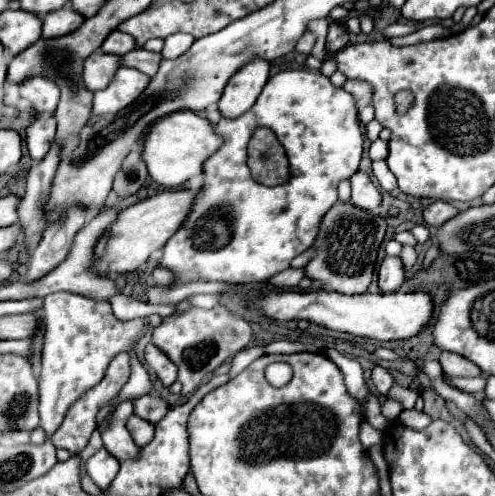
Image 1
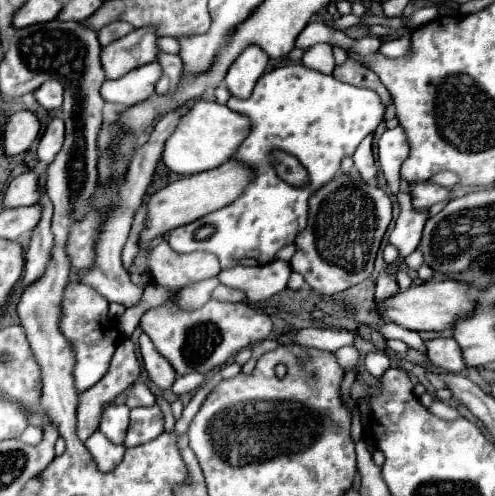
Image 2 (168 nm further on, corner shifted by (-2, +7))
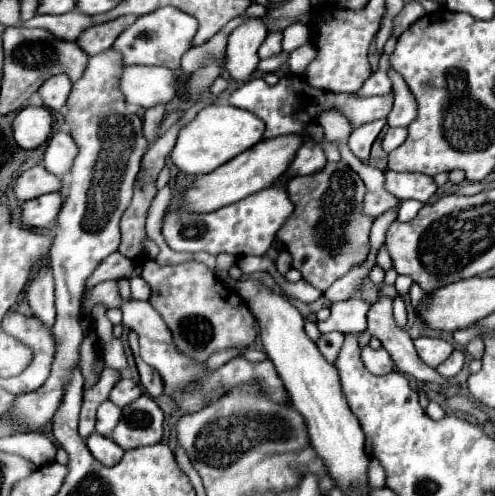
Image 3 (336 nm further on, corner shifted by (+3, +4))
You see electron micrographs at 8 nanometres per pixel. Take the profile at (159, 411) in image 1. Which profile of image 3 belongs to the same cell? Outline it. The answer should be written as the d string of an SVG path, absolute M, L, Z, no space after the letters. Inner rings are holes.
M122 377L122 379L116 383L116 387L112 389L110 401L116 403L118 407L126 407L126 405L130 405L132 401L136 401L140 395L142 395L142 389L140 389L130 377Z

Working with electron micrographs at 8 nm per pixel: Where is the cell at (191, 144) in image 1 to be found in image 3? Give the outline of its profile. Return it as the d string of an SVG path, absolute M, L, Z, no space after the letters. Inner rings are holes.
M208 105L202 111L198 111L194 121L180 129L170 159L184 173L190 175L210 173L216 167L230 161L232 157L236 157L238 153L256 145L262 139L262 131L264 123L250 111L236 109L230 105Z

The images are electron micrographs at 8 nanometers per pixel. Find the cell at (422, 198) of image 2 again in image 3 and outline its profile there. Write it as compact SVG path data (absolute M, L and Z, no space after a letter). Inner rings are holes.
M386 171L386 189L400 201L416 199L426 203L436 193L436 181L422 173L396 173Z

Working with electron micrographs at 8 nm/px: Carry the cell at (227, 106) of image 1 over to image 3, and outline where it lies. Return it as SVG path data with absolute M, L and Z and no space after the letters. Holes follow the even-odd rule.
M246 21L230 33L226 49L226 69L232 81L246 83L258 69L258 47L262 45L266 35L268 31L262 21Z

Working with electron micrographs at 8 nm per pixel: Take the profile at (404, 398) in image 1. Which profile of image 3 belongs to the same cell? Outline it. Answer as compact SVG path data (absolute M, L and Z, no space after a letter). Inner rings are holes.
M336 331L322 335L320 341L318 341L320 353L324 355L324 359L326 359L328 363L336 363L342 345L344 345L344 333L336 333Z

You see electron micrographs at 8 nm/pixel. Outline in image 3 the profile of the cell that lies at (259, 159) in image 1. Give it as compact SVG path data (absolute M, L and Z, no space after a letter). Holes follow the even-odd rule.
M342 161L328 163L324 171L310 177L292 177L288 181L288 195L294 203L294 215L278 231L278 241L284 243L286 251L292 255L292 267L302 273L302 279L322 293L340 277L344 277L352 267L362 265L370 253L370 227L374 219L364 213L366 187L362 179Z

